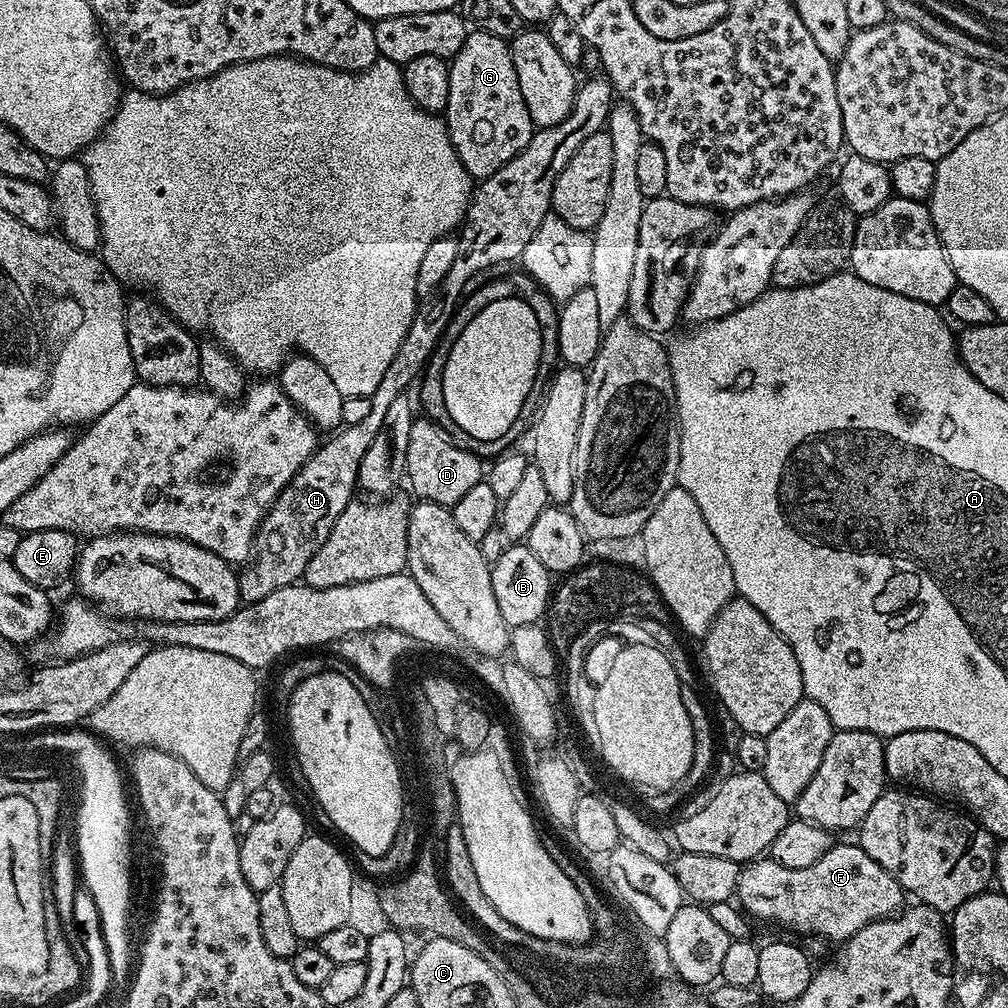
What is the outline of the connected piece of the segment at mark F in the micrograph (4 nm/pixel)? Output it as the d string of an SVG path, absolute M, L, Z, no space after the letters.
M856 842L833 843L832 849L822 854L814 866L802 866L802 870L782 866L771 858L745 863L740 870L736 896L739 907L749 917L773 920L784 928L813 932L835 942L848 940L870 922L897 915L906 904L903 886Z

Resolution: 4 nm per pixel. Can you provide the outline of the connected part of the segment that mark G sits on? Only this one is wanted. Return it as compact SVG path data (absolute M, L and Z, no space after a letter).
M479 30L469 31L462 50L451 57L448 73L450 98L443 115L450 142L462 166L477 181L482 181L517 156L534 131L526 98L522 98L522 86L518 86L518 70L514 70L509 41Z

